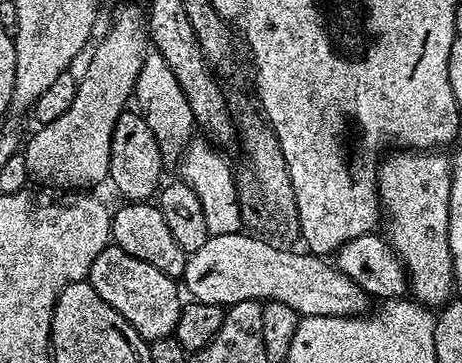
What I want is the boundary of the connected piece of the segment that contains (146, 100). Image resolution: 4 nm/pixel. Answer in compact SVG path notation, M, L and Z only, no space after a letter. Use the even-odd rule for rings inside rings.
M151 52L150 55L145 55L142 71L135 82L133 97L136 100L138 98L137 109L144 115L148 128L152 128L152 136L156 136L163 159L177 159L191 141L196 123L192 116L192 108L188 108L188 100L176 76L172 76L172 68L168 68L162 54Z

